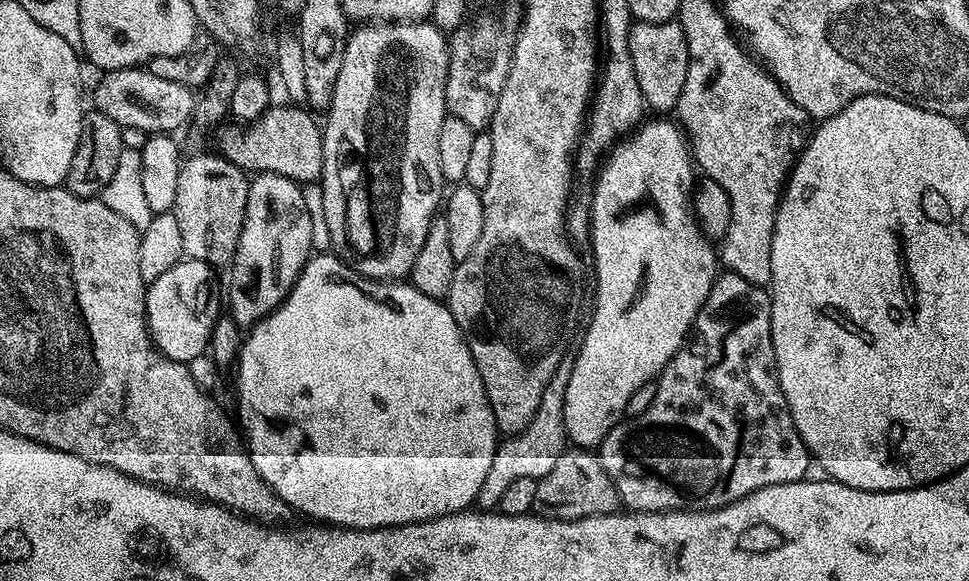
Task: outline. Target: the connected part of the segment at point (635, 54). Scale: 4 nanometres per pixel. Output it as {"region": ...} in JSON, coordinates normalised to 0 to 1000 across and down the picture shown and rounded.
{"region":[[[698,34],[687,38],[656,38],[648,52],[648,91],[663,153],[663,169],[674,194],[689,196],[698,184],[710,119],[708,59]]]}

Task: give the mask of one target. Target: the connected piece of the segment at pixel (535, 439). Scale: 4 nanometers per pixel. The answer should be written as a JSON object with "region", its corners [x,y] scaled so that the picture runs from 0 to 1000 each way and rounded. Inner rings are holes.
{"region":[[[582,613],[572,637],[572,651],[563,657],[563,671],[559,671],[559,692],[555,692],[555,706],[551,706],[551,719],[537,744],[517,756],[512,768],[510,795],[506,795],[506,809],[497,830],[497,843],[493,843],[490,873],[495,878],[515,876],[518,849],[526,838],[526,830],[535,823],[551,823],[556,826],[571,807],[572,799],[584,773],[584,745],[582,742],[582,701],[584,699],[584,657],[588,657],[588,637],[591,614]]]}

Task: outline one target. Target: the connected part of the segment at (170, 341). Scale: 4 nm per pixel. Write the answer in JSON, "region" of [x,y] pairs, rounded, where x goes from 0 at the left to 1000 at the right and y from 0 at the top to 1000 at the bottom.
{"region":[[[191,444],[152,491],[153,570],[168,613],[193,623],[212,611],[221,561],[229,542],[229,489],[227,496],[223,468],[224,463],[211,448]]]}

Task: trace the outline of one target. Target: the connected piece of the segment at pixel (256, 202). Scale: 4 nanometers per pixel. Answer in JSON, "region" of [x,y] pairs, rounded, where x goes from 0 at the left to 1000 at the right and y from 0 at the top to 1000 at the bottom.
{"region":[[[283,296],[263,306],[256,318],[250,403],[237,456],[239,491],[233,496],[234,535],[249,561],[265,558],[293,522],[324,434],[321,375],[311,318]]]}

